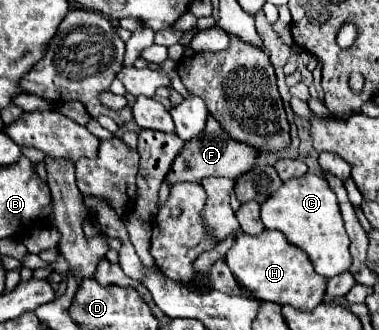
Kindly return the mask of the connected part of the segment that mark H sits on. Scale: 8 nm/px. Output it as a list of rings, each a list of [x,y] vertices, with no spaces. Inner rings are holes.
[[[265,230],[257,236],[239,232],[233,246],[225,254],[225,262],[241,288],[259,300],[293,306],[297,310],[311,310],[325,300],[327,280],[323,280],[311,268],[311,260],[301,248],[289,244],[287,238],[277,230]]]

